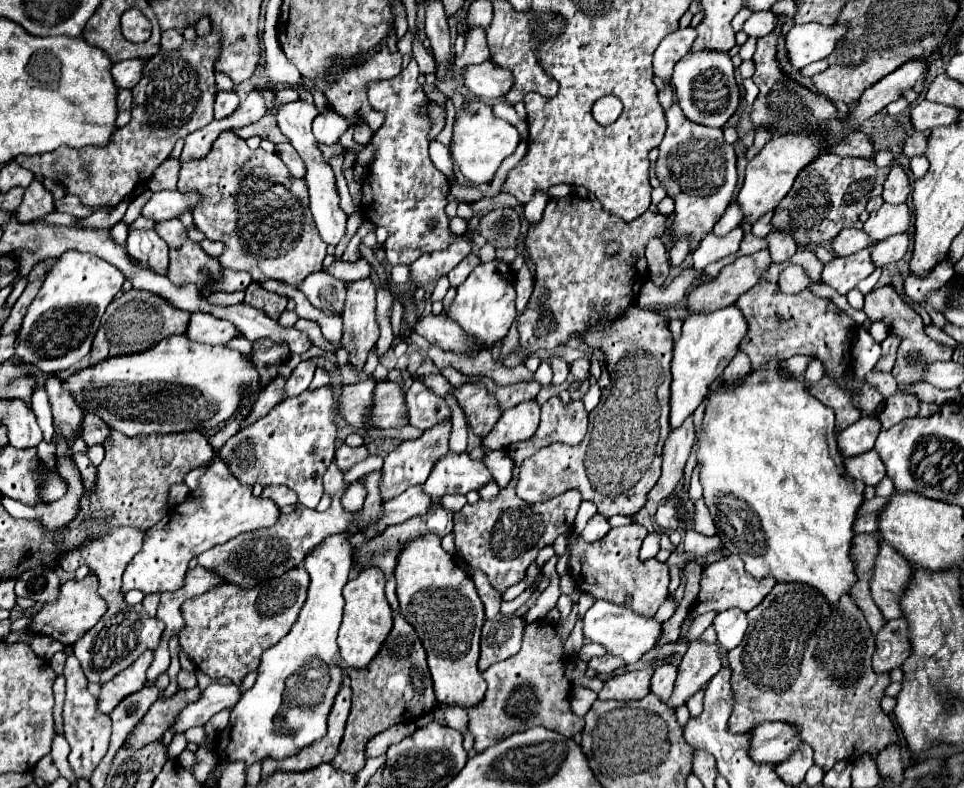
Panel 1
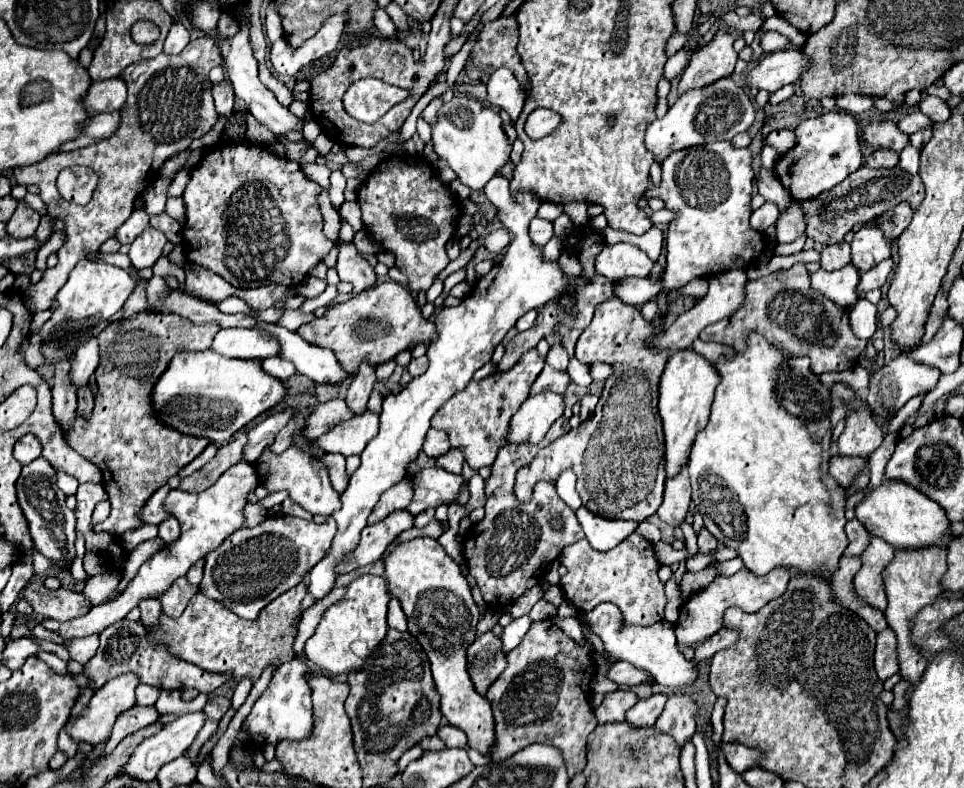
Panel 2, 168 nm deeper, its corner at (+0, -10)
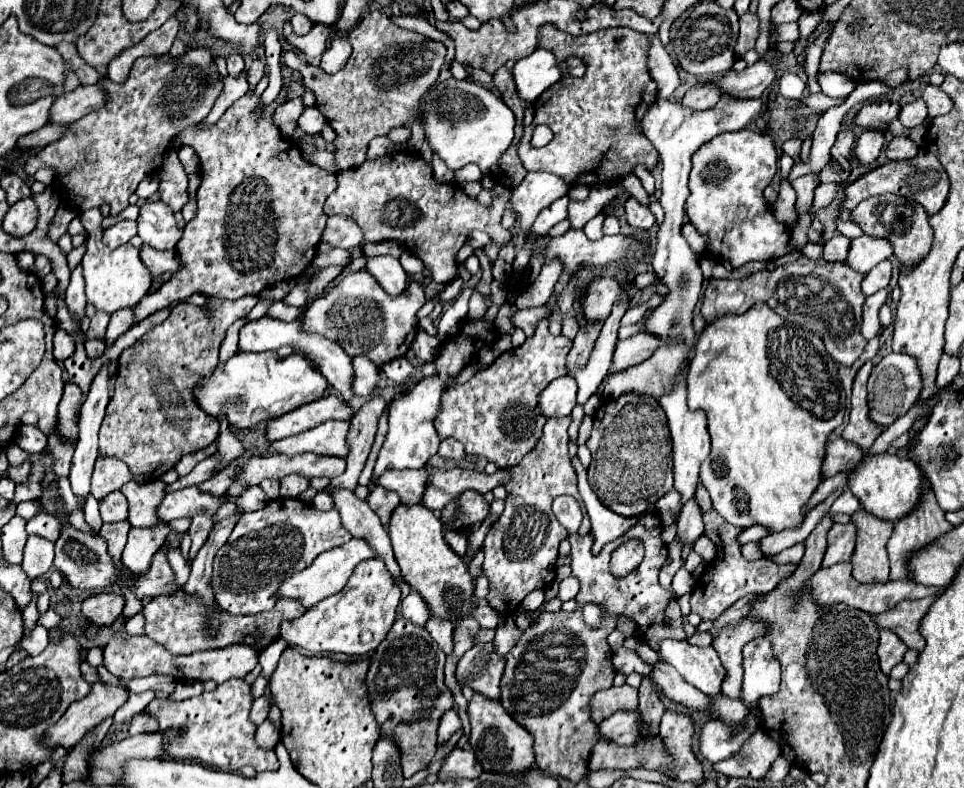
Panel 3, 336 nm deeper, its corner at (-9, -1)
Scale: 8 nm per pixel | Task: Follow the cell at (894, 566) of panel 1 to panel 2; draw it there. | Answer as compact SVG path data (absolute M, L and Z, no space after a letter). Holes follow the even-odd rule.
M872 538L870 546L862 554L862 568L860 568L858 576L854 578L856 592L872 608L876 608L880 612L886 612L886 606L888 606L882 572L892 562L892 558L894 558L894 548L890 548L890 544L886 544L884 540Z

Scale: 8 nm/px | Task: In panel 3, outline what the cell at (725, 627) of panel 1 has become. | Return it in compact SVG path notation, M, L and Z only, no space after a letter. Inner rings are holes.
M695 631L695 633L687 639L687 643L689 643L689 645L697 645L697 647L707 647L707 645L711 645L711 639L713 639L711 633Z

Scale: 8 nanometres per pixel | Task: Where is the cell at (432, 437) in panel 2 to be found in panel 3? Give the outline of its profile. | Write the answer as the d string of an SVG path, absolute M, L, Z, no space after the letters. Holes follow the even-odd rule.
M443 439L441 445L439 445L439 455L445 457L445 459L463 459L465 457L465 449L459 441L453 441L453 439Z

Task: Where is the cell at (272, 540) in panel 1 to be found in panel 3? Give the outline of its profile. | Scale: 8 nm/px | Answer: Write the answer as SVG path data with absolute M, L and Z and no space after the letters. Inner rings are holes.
M275 499L275 501L269 501L259 511L241 515L229 541L217 551L215 563L213 563L213 593L217 597L219 607L229 615L257 615L263 611L271 611L277 601L275 587L279 587L283 579L311 565L311 561L323 551L339 547L349 539L351 539L351 533L343 531L339 513L335 509L323 513L299 499Z

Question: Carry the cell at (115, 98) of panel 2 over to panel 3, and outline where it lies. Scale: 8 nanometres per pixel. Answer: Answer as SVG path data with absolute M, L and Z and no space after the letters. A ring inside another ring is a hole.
M79 85L75 91L59 95L49 109L49 123L51 125L67 125L77 121L79 117L87 115L87 111L95 111L103 103L103 93L99 93L97 85L83 87Z

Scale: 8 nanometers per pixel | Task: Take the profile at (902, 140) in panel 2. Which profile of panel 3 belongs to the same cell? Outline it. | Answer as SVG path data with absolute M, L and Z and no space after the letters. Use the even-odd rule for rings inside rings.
M873 101L865 103L857 115L853 117L851 125L859 129L889 129L889 121L899 115L901 105L899 103L889 103L889 101Z

